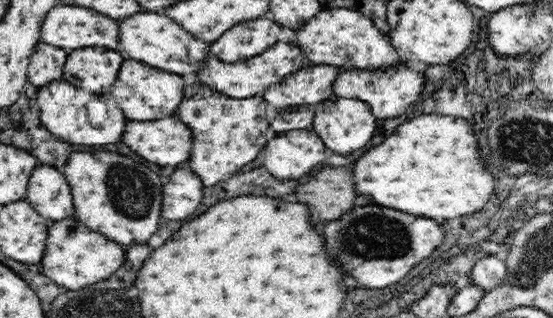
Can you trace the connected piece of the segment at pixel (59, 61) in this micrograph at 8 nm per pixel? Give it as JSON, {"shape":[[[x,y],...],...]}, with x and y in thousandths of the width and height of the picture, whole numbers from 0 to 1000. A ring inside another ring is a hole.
{"shape":[[[71,132],[54,176],[49,255],[72,277],[98,252],[108,252],[119,198],[121,157]]]}

